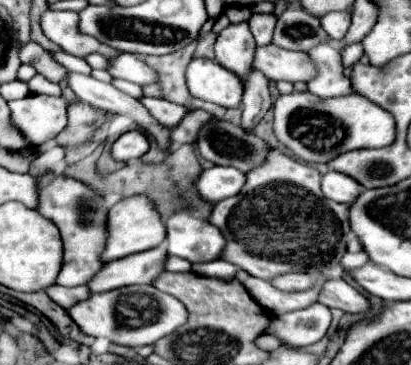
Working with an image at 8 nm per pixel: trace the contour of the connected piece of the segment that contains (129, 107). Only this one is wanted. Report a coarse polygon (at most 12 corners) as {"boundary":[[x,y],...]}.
{"boundary":[[67,74],[71,90],[87,104],[133,118],[159,148],[169,150],[171,128],[111,84]]}

